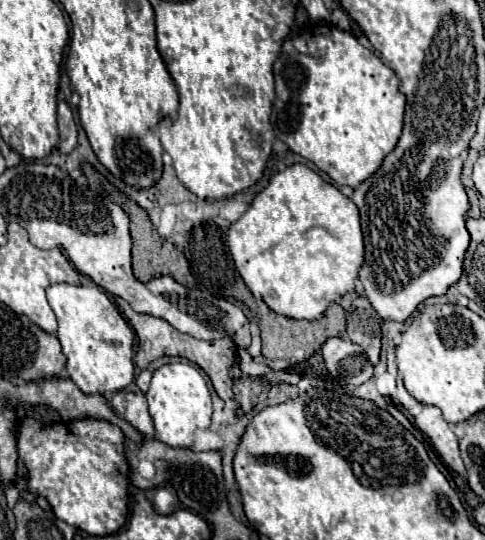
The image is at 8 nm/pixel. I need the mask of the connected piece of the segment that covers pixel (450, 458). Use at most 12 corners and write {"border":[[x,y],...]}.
{"border":[[433,405],[413,425],[431,439],[443,463],[459,477],[465,467],[453,425]]}

